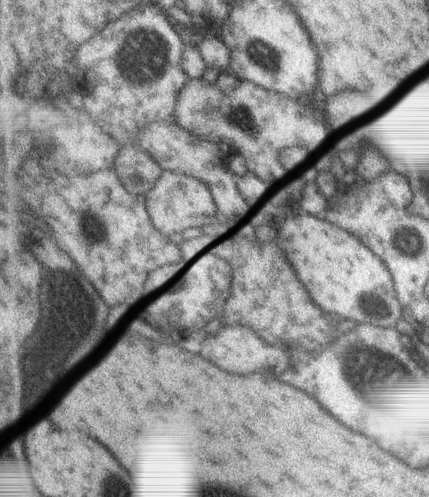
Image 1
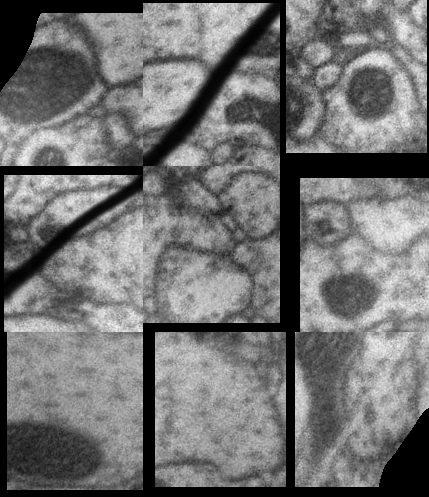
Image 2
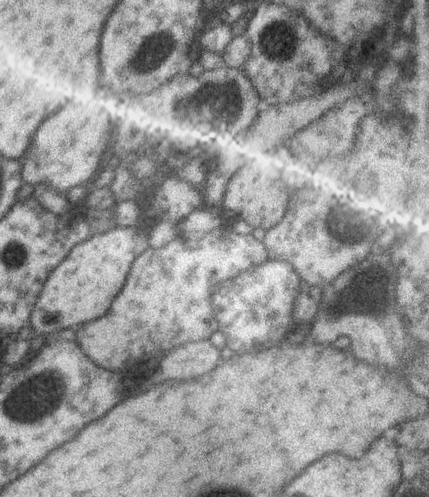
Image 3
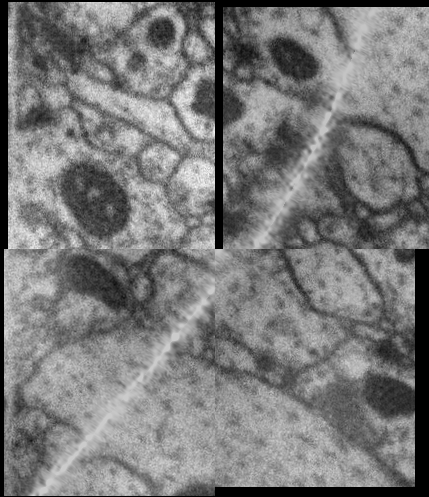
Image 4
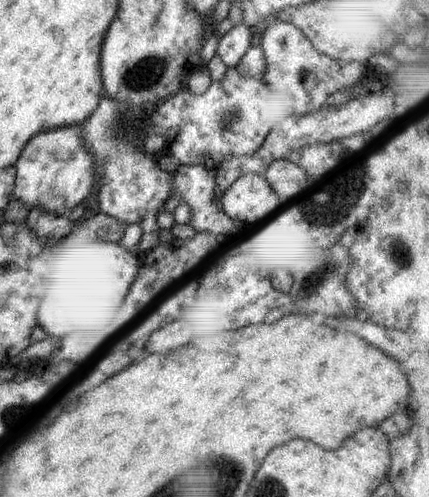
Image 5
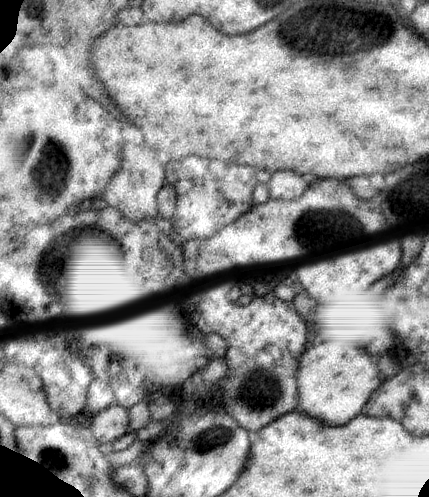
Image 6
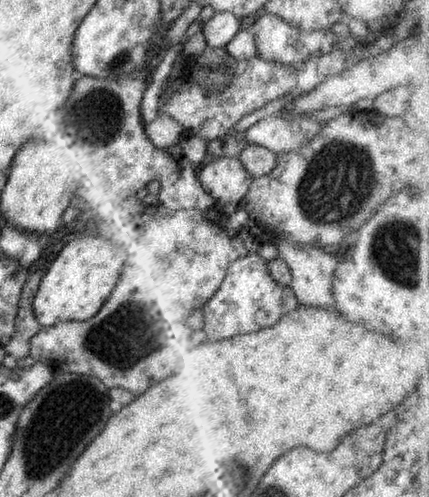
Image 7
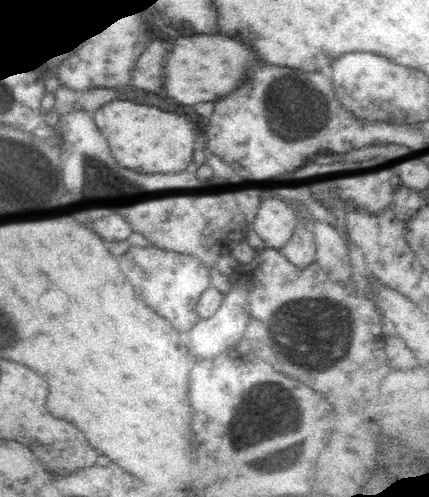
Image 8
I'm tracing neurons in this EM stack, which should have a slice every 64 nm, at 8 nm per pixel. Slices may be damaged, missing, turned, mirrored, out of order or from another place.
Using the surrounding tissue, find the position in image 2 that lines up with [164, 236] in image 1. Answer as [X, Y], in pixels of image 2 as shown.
[252, 242]

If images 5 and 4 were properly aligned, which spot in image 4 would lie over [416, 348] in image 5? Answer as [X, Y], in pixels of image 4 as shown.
[13, 346]

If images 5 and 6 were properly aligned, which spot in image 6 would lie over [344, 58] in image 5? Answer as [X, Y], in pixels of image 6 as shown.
[16, 361]

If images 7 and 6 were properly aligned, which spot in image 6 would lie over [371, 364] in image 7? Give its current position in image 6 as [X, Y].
[125, 79]

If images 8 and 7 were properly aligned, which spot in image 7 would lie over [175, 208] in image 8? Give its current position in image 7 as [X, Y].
[174, 268]

